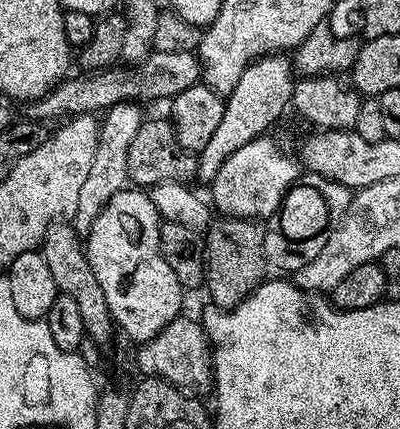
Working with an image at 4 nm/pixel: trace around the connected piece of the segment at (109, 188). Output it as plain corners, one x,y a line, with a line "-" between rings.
121,102
107,109
99,121
100,133
98,134
98,146
94,150
94,163
90,166
90,174
86,174
86,182
82,186
82,191
78,193
74,227
80,234
89,232
94,218
102,214
106,202
110,202
114,194
124,191
129,183
126,156
130,154
130,142
134,142
134,134
138,134
140,125
146,119
145,113
140,113
140,108
141,105
136,102

